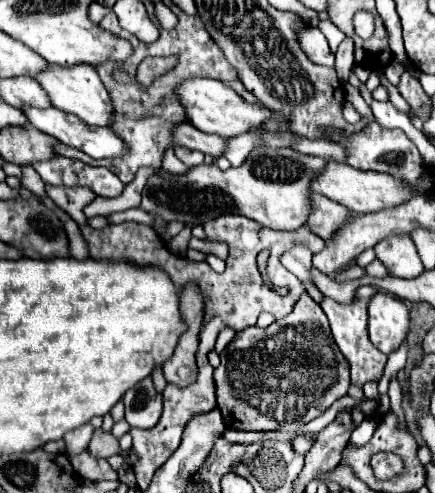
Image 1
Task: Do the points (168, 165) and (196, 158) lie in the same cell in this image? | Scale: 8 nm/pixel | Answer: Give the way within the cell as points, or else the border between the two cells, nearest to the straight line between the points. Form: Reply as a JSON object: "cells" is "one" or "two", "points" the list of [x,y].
{"cells":"two","points":[[174,149],[174,154],[176,155],[176,158],[178,158],[178,160],[181,160],[186,166],[188,166],[189,169]]}

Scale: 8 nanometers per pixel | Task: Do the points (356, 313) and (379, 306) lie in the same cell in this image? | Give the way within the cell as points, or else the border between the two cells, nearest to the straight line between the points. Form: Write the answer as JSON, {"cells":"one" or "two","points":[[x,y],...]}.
{"cells":"two","points":[[378,290],[368,306],[367,331],[370,342],[380,352],[387,355]]}

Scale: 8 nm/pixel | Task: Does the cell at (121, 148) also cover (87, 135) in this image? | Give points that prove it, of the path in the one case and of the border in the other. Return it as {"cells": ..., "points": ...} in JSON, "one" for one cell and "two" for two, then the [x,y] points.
{"cells":"one","points":[[104,143]]}

